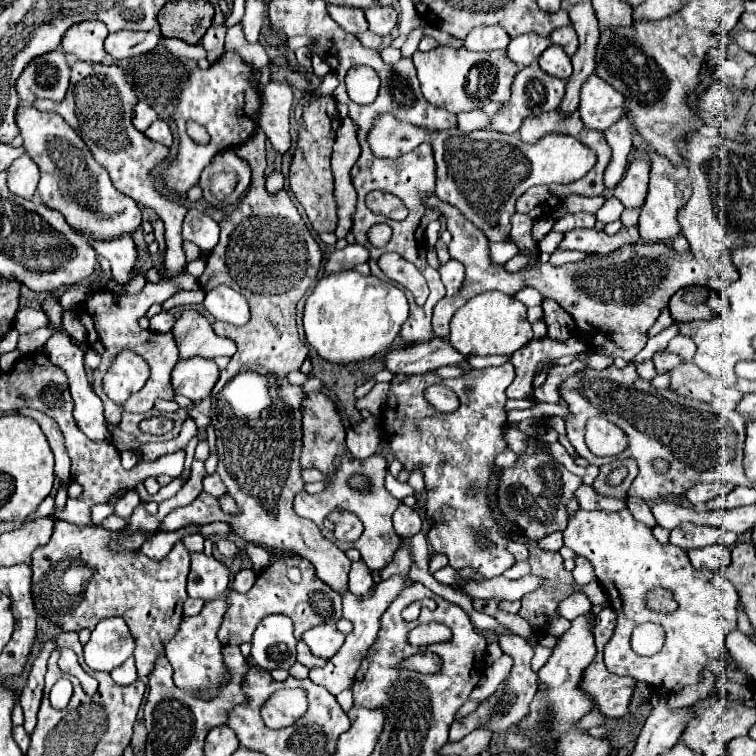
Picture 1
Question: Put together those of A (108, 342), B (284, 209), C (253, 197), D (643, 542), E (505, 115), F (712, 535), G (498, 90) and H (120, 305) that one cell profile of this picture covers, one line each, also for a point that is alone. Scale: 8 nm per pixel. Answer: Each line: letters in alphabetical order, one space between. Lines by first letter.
A H
B C
D
E
F
G

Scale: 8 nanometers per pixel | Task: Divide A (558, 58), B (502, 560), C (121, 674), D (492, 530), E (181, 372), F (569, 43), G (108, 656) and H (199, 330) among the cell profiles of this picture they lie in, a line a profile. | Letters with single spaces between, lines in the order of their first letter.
A
B D
C
E
F
G
H

